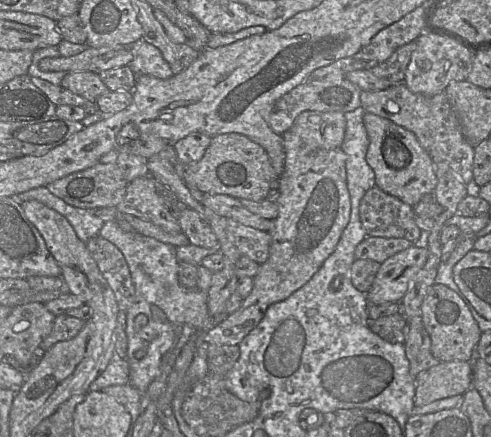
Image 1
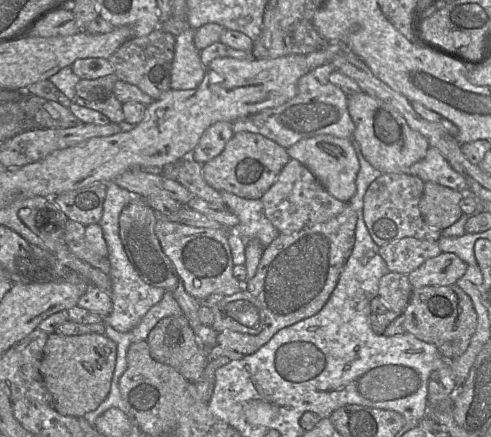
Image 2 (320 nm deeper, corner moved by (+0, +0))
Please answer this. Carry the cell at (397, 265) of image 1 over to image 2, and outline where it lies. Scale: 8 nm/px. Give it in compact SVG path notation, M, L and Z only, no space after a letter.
M442 252L426 260L407 276L413 289L423 286L449 286L456 284L465 274L467 267L454 253Z

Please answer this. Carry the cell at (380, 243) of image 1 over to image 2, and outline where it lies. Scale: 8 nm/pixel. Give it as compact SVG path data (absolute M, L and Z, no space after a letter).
M405 237L379 248L379 255L390 272L408 275L426 260L442 251L437 241Z

